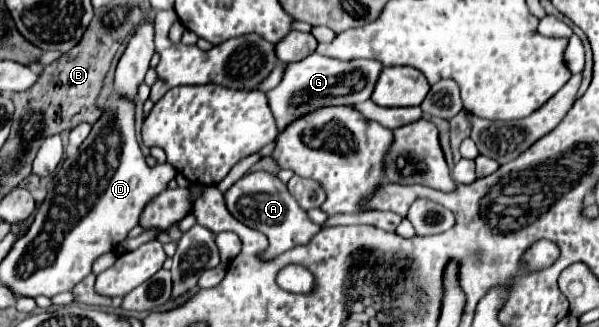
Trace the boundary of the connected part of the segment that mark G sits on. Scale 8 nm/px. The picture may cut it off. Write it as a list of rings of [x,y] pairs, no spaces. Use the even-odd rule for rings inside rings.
[[[312,53],[298,63],[290,63],[286,67],[282,83],[266,93],[278,129],[284,129],[288,121],[308,113],[308,109],[318,109],[320,105],[356,105],[370,99],[382,67],[384,65],[374,59],[340,61],[318,53]]]

